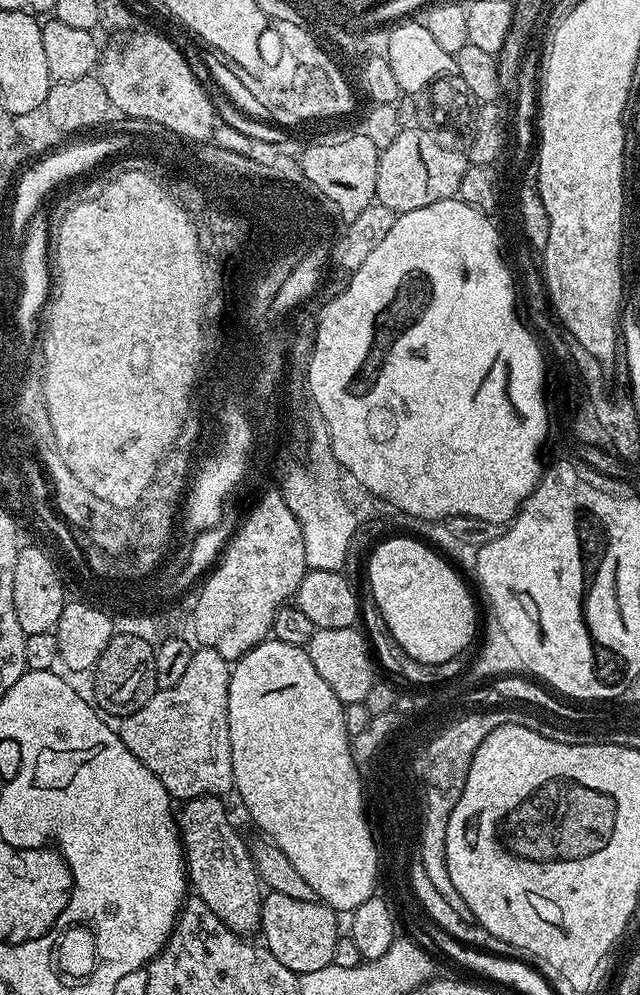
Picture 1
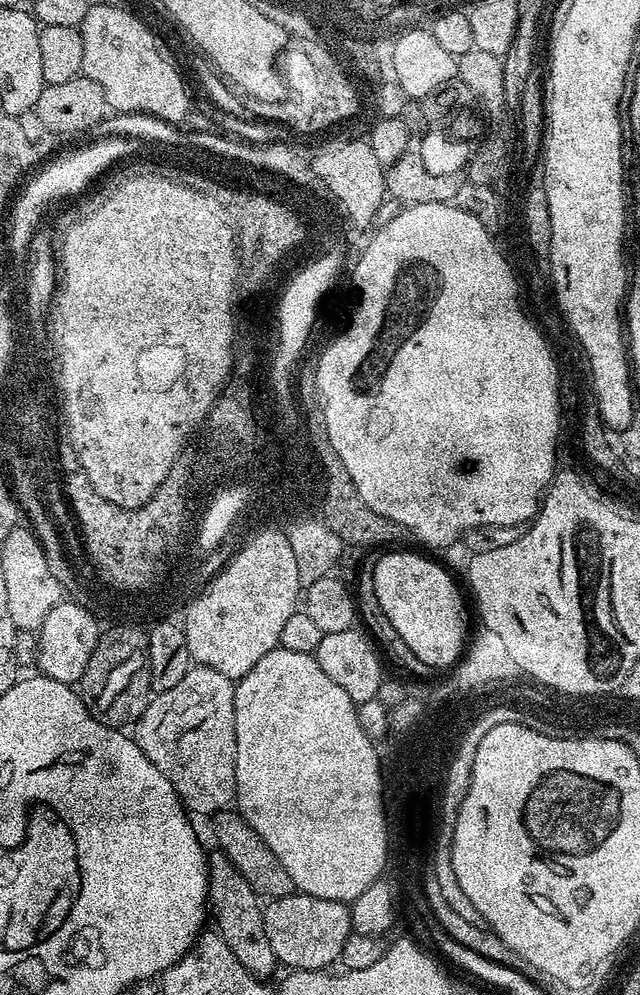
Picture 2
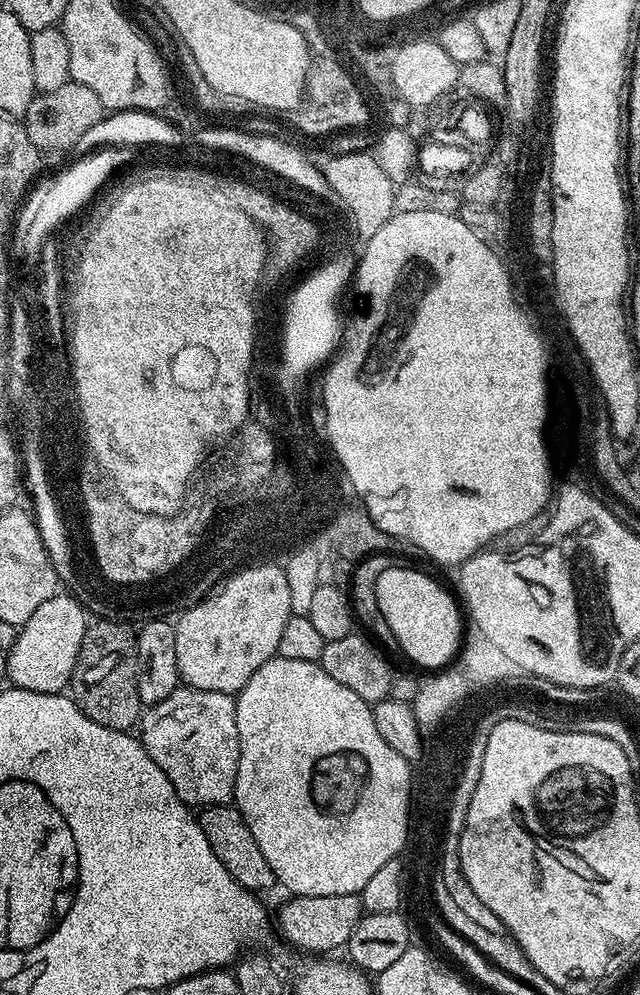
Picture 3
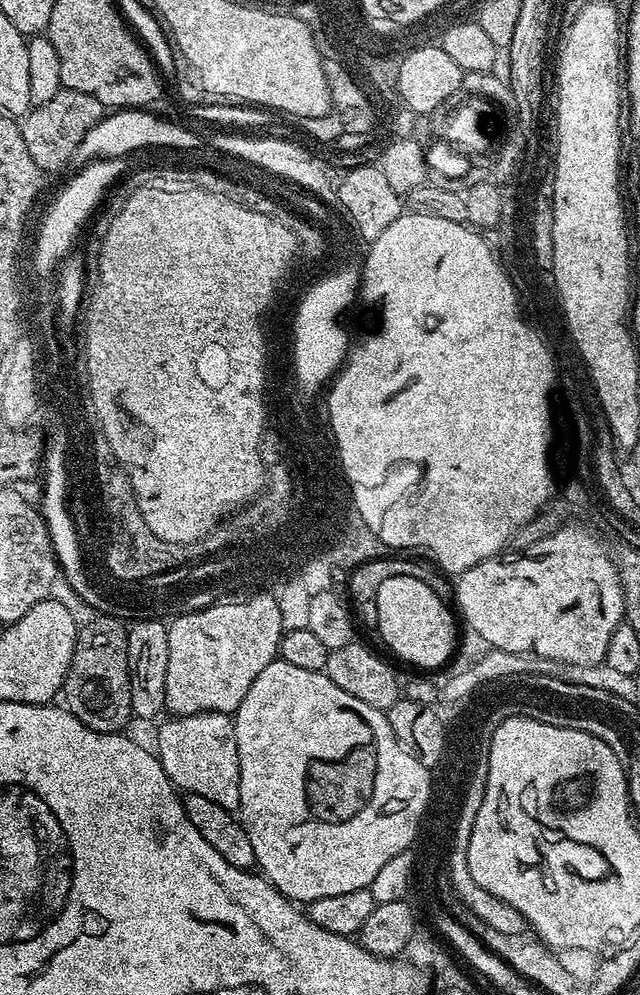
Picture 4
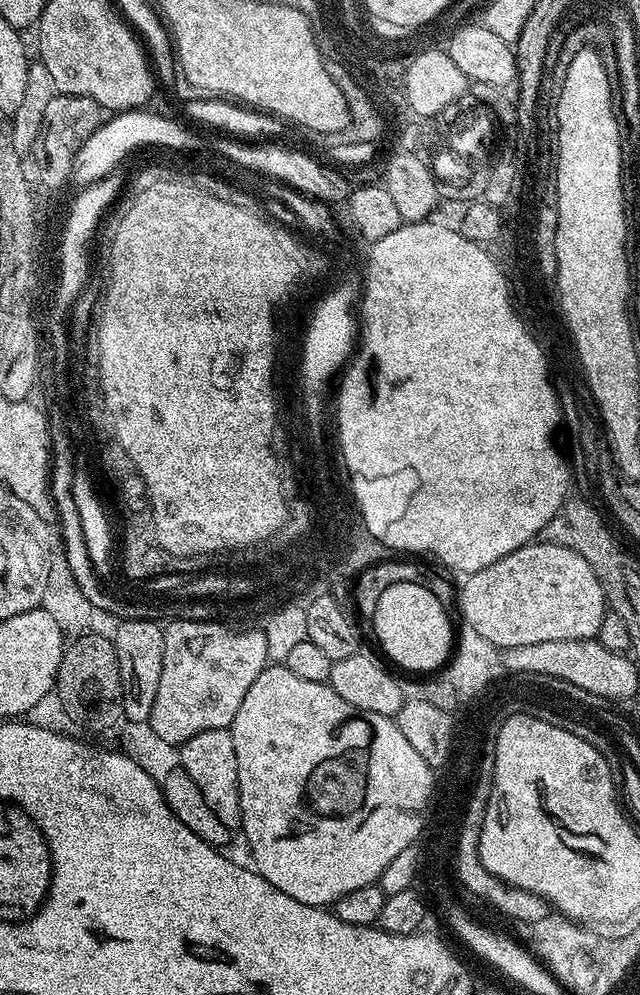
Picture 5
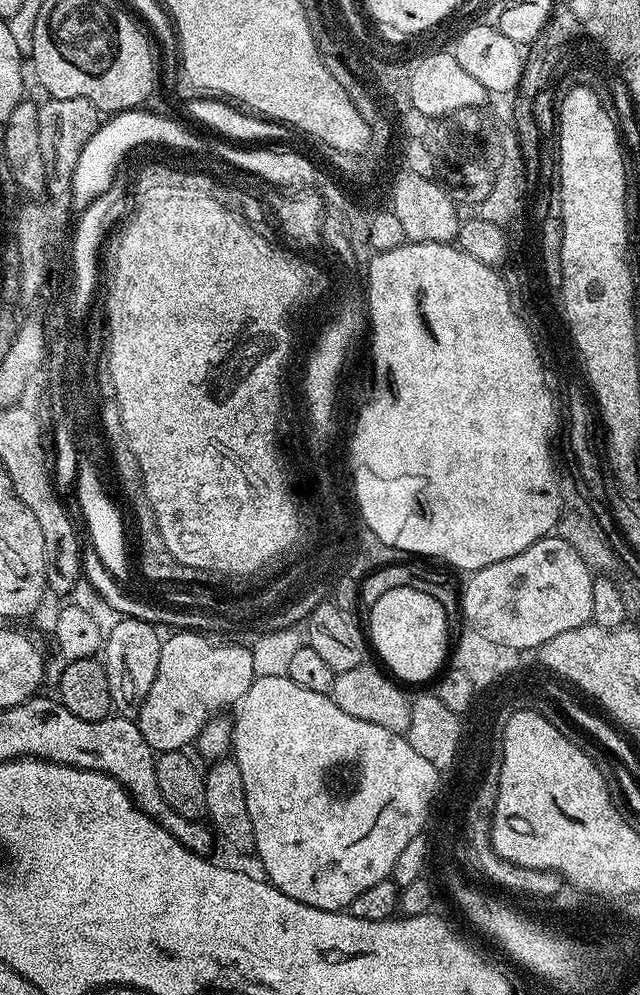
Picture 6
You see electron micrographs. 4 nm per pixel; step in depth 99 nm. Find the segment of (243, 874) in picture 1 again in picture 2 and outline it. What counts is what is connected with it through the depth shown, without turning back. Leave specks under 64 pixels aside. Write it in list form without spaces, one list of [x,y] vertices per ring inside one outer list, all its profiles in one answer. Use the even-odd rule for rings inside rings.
[[[213,851],[212,856],[207,857],[208,861],[208,903],[210,905],[210,916],[216,919],[215,931],[220,933],[221,938],[234,950],[234,958],[250,970],[250,974],[261,978],[268,978],[275,968],[278,968],[278,961],[274,949],[270,947],[270,938],[266,938],[264,929],[264,909],[262,900],[254,891],[246,878],[235,869],[230,858],[219,851]]]

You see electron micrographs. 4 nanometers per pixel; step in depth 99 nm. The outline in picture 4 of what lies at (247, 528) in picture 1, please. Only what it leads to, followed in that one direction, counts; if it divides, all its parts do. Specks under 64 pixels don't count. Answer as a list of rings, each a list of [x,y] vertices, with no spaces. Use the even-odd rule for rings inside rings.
[[[271,591],[260,592],[241,604],[212,604],[209,608],[200,606],[196,612],[169,623],[170,662],[166,662],[165,709],[173,717],[193,716],[199,712],[235,713],[242,698],[246,698],[246,690],[254,686],[254,678],[258,678],[258,674],[262,674],[262,670],[277,659],[284,633],[282,614]]]

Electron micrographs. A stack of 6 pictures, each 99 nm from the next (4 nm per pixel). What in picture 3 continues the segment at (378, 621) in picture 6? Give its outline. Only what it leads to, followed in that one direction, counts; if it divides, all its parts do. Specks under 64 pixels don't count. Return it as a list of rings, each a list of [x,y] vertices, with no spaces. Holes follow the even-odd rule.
[[[400,566],[378,574],[376,593],[378,609],[393,631],[400,652],[404,651],[418,667],[428,668],[424,670],[440,670],[452,663],[462,648],[462,608],[455,595],[452,597],[434,577]]]

